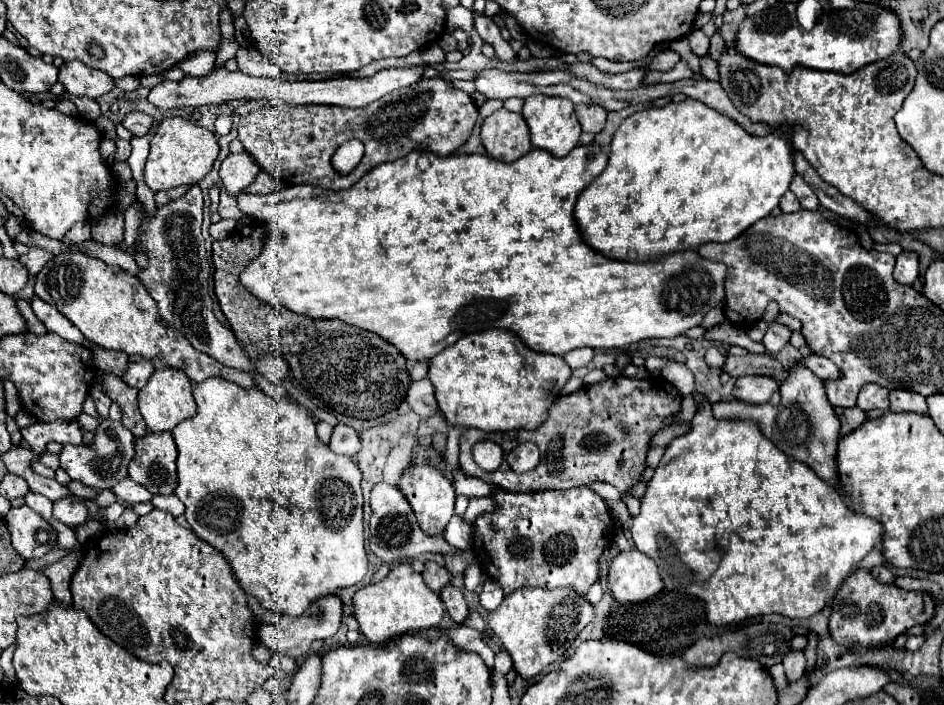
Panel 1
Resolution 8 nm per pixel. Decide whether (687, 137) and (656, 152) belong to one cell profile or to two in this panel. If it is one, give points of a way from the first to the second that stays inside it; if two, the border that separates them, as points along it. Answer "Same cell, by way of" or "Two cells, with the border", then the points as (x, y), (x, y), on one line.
Same cell, by way of (661, 153)

